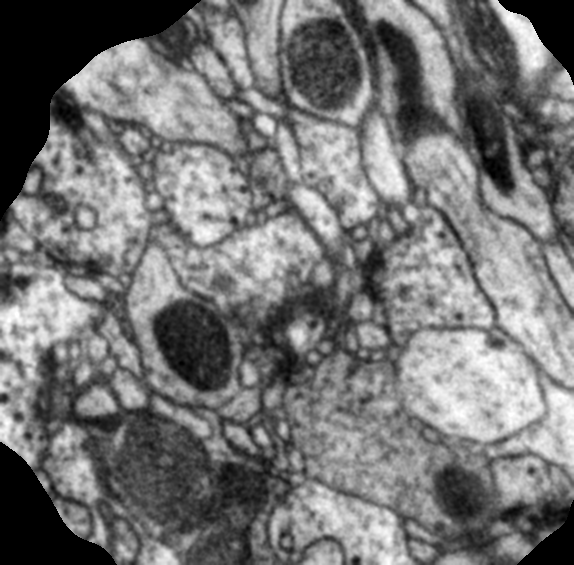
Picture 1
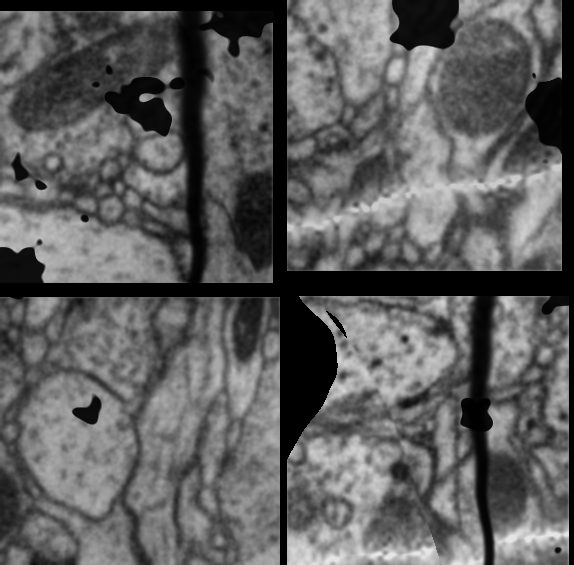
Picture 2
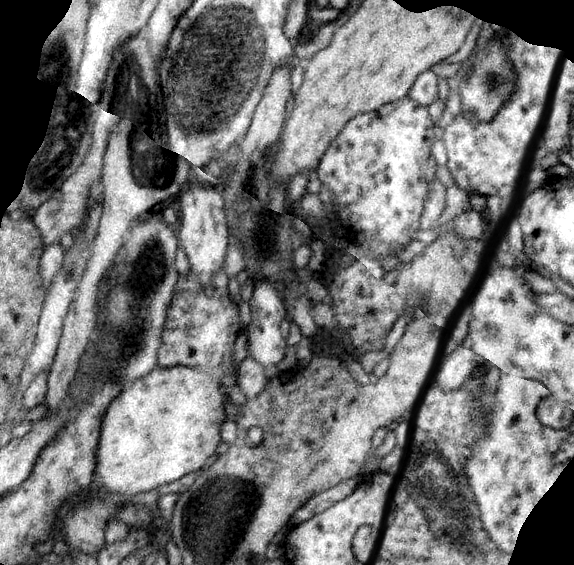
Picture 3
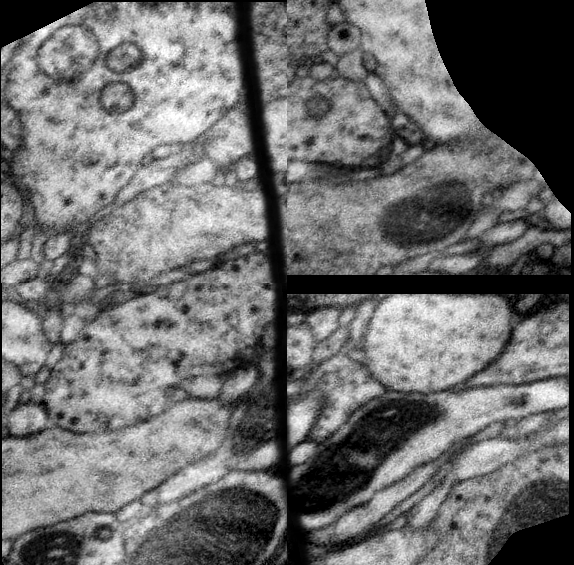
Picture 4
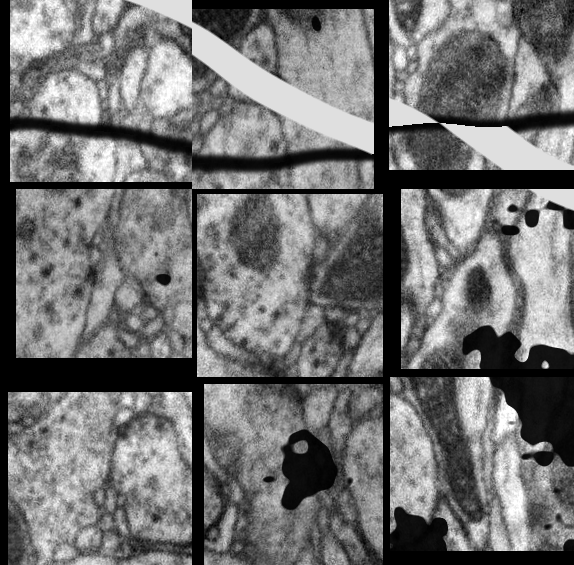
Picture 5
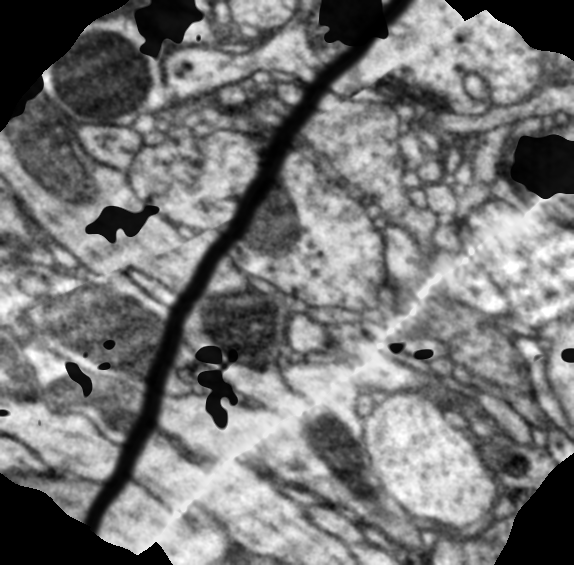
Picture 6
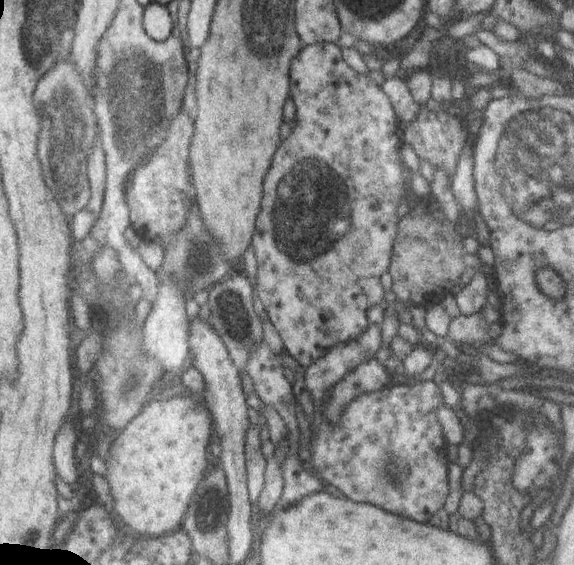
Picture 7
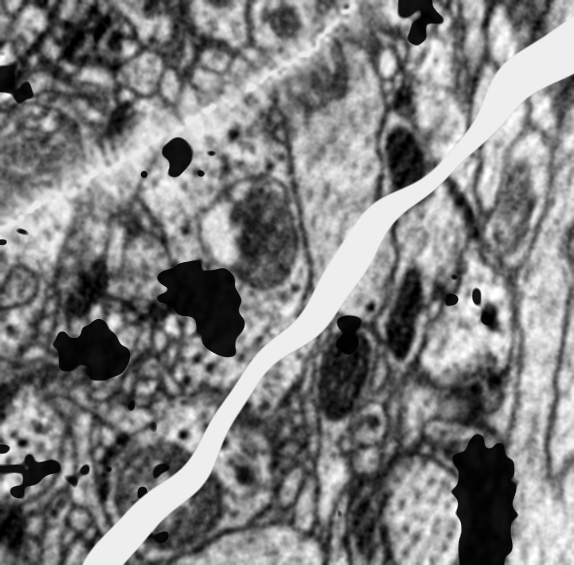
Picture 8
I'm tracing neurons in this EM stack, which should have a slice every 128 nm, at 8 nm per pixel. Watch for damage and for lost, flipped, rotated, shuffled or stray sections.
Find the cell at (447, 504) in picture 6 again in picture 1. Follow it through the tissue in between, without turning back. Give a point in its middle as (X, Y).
(483, 387)

